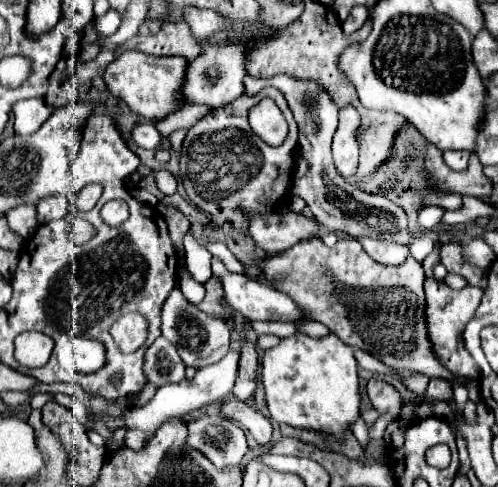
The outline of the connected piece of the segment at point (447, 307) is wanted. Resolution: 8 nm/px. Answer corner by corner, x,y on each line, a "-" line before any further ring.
432,277
426,279
426,317
428,317
428,335
436,347
436,355
440,355
440,361
444,363
444,367
452,373
458,375
466,375
466,377
478,377
478,369
476,363
472,359
472,355
464,349
464,341
462,341
462,333
466,323
472,319
480,297
482,297
482,289
480,287
472,287
466,285
460,291
450,289
448,285
444,285
442,281
436,281

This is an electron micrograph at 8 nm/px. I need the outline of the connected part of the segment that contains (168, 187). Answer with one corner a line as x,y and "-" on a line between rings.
154,169
154,179
156,179
156,185
158,189
165,195
173,195
177,192
177,180
174,175
166,169

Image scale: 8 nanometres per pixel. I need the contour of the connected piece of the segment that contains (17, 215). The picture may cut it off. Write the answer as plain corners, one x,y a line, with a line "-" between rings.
36,205
16,207
16,209
8,211
6,219
8,219
10,231
16,233
18,237
22,237
24,241
30,239
38,231
38,227
40,227
40,223
36,219

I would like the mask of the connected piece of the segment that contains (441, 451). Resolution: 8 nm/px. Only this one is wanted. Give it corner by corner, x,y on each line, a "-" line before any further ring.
446,444
434,445
426,451
426,463
432,467
448,467
451,462
451,451

